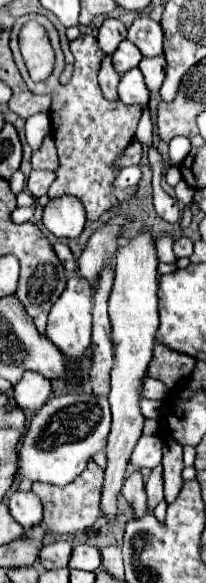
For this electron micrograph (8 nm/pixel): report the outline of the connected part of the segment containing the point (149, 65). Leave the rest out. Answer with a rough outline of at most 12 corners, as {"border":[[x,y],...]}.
{"border":[[164,56],[142,58],[146,88],[158,92],[164,82]]}

